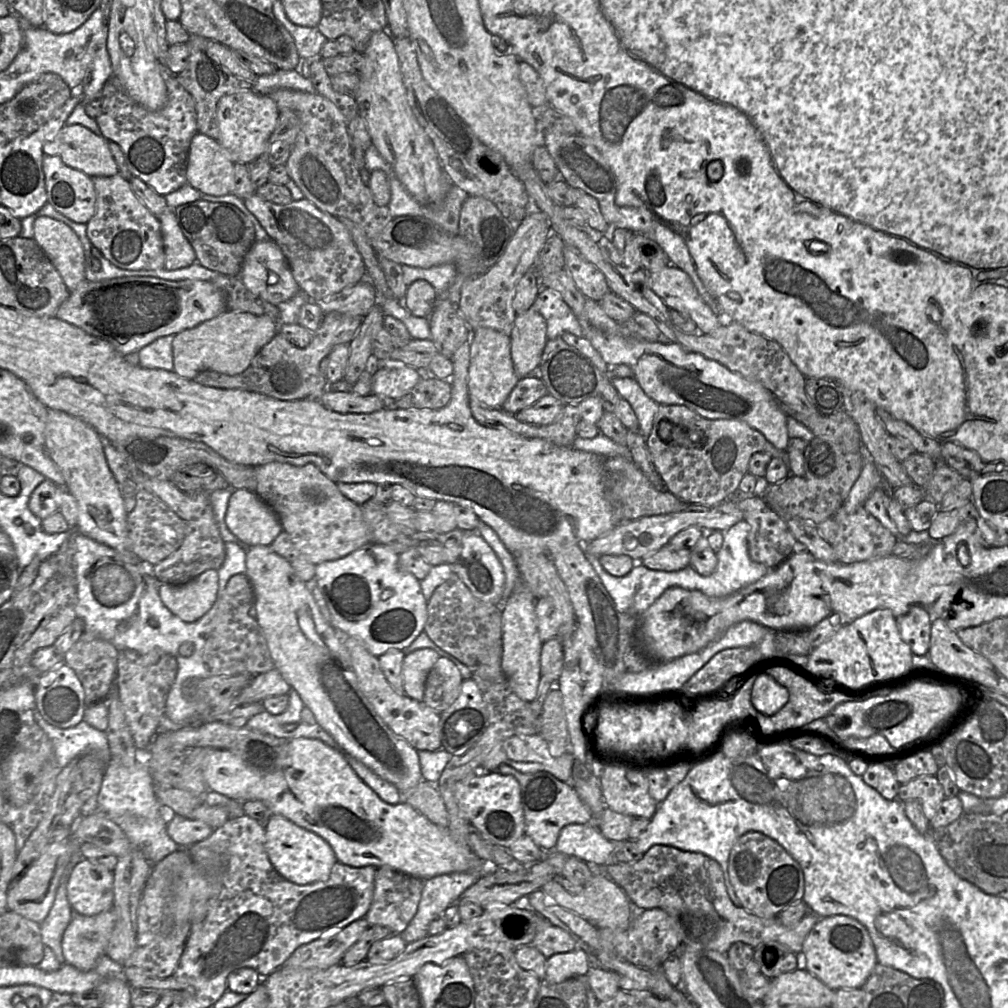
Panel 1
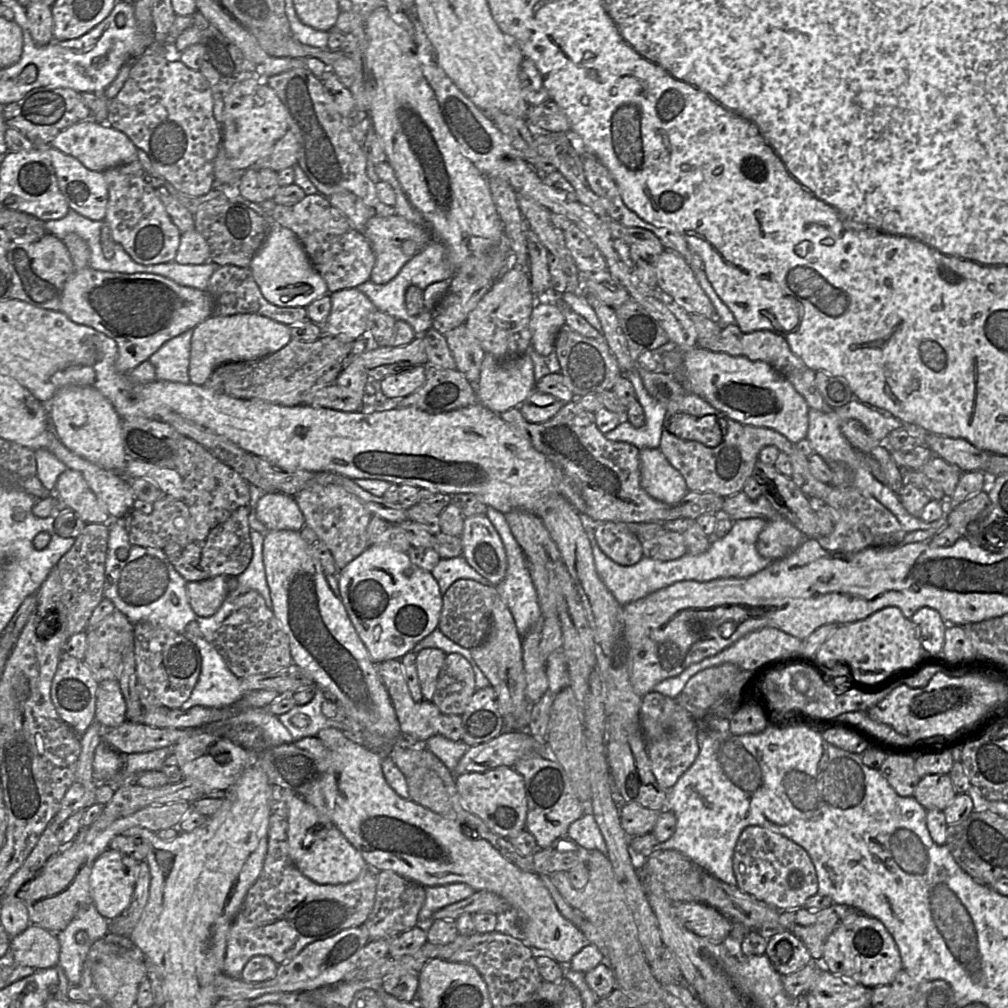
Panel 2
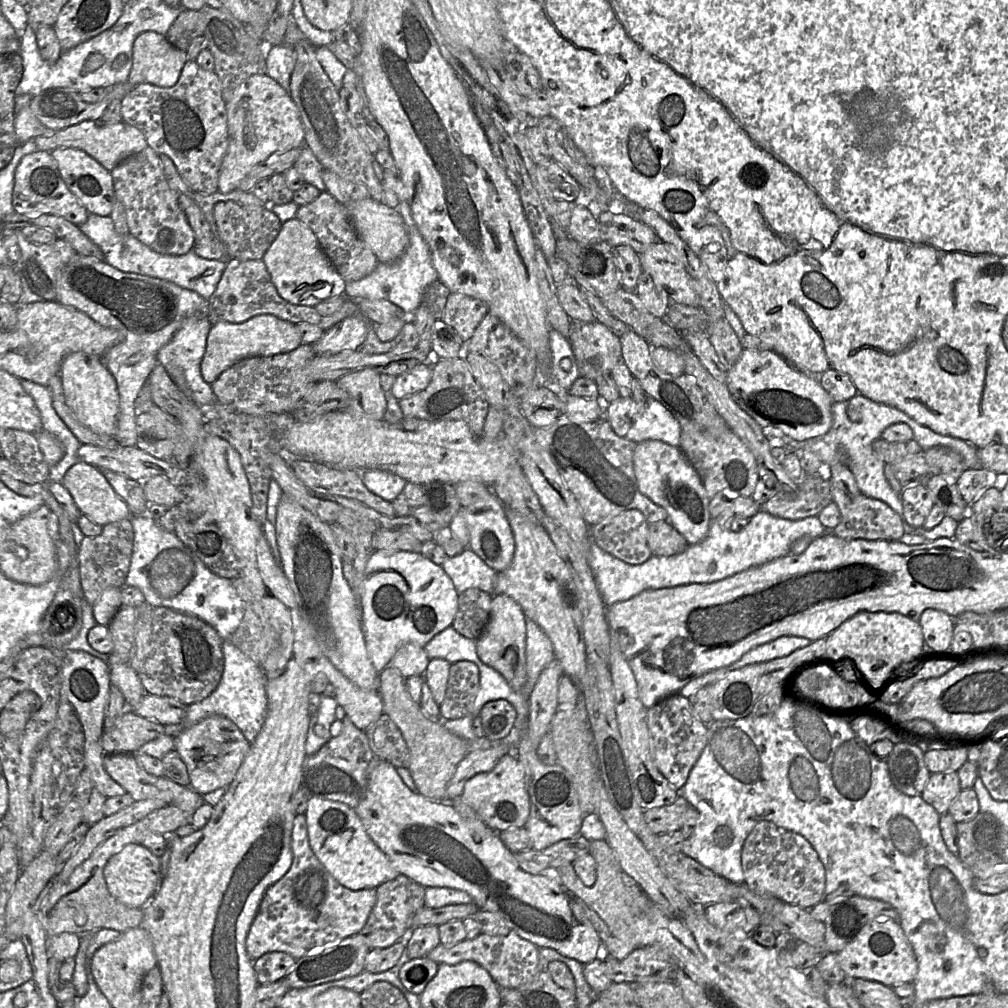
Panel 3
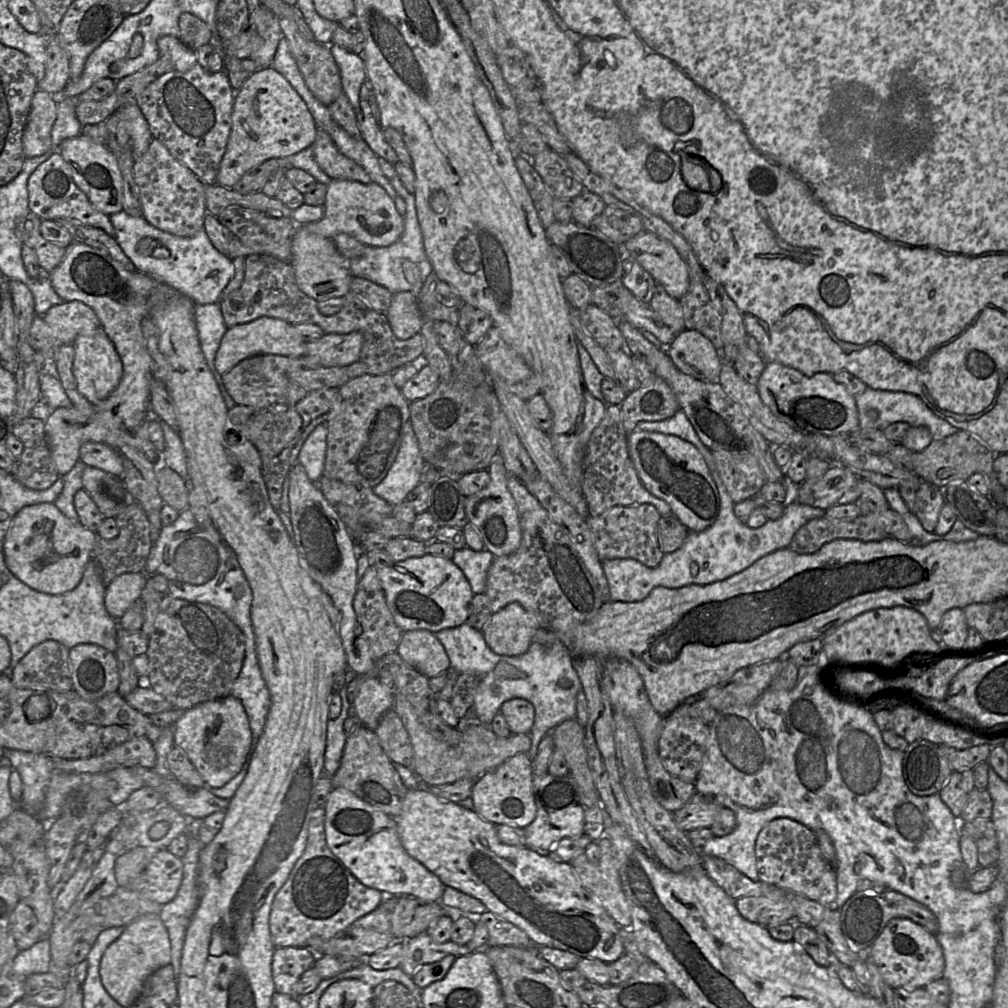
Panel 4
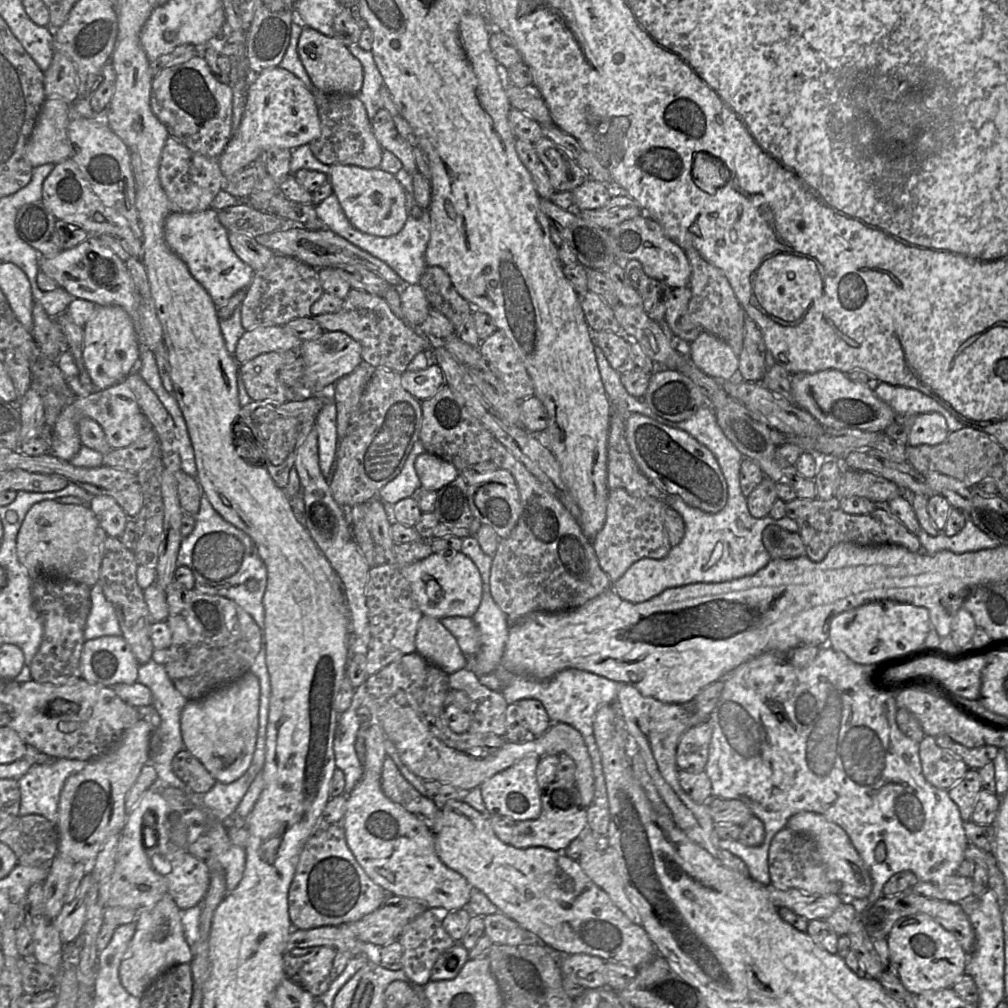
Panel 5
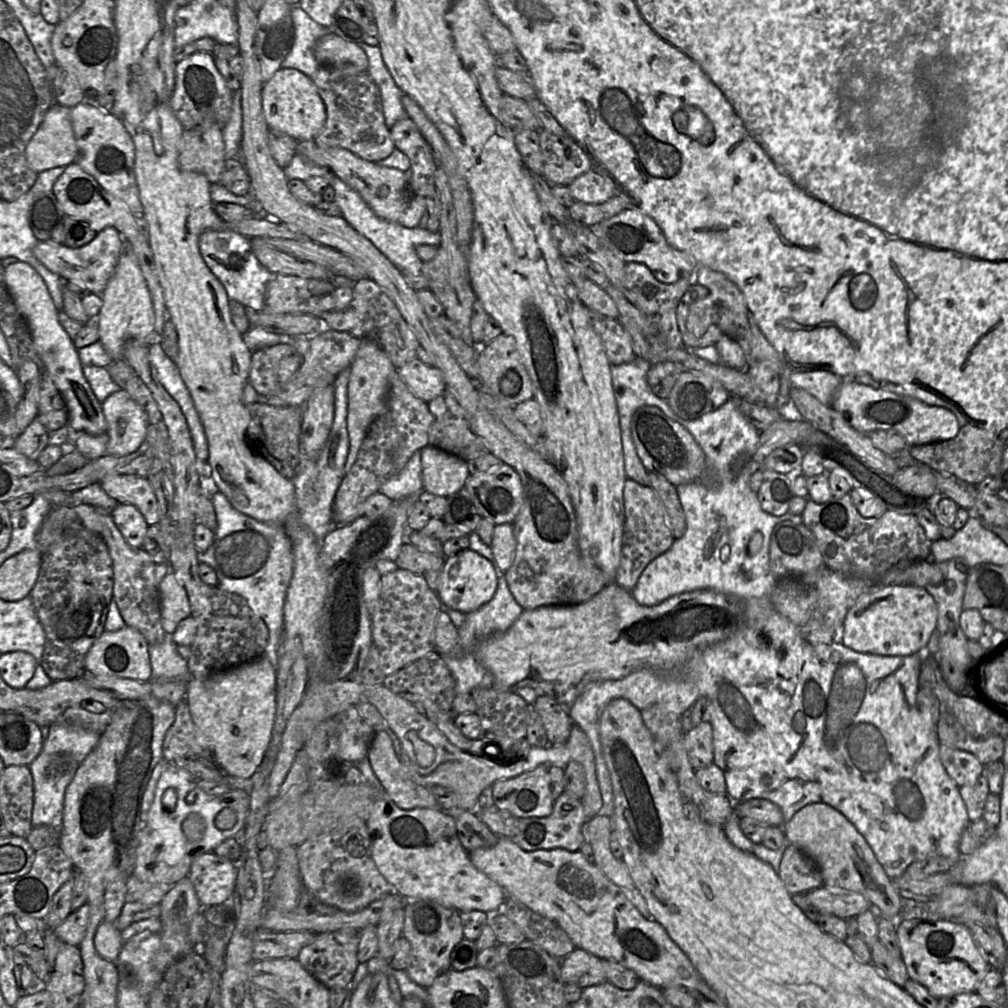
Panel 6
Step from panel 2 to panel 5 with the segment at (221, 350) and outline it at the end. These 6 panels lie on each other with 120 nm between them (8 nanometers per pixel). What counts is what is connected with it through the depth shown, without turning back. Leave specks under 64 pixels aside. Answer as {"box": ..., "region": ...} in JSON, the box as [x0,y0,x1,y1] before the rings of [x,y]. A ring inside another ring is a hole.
{"box":[233,326,302,364],"region":[[[258,326],[245,330],[236,344],[233,356],[240,364],[263,353],[279,350],[299,350],[302,340],[283,326]]]}

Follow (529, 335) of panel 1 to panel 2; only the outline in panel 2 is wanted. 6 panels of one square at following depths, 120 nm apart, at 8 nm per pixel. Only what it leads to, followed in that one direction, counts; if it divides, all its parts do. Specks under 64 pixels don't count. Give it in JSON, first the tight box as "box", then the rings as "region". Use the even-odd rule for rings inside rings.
{"box":[529,302,566,356],"region":[[[537,302],[533,307],[529,322],[530,349],[544,356],[553,352],[557,334],[564,326],[565,320],[566,318],[557,304]]]}

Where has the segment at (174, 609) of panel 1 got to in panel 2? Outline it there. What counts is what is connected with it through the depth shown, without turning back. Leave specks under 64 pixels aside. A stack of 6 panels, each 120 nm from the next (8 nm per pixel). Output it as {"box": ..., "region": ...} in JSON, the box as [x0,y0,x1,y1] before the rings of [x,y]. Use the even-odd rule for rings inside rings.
{"box":[187,575,231,617],"region":[[[220,575],[187,583],[187,596],[196,615],[208,617],[218,610],[228,593],[227,578],[229,577],[231,576]]]}

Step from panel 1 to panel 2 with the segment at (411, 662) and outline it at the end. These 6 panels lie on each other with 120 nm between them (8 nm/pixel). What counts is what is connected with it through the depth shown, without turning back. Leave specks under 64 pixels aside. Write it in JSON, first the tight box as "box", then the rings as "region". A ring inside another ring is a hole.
{"box":[417,648,446,702],"region":[[[436,648],[423,649],[417,654],[417,674],[423,698],[426,701],[432,702],[437,679],[446,655],[442,650]]]}

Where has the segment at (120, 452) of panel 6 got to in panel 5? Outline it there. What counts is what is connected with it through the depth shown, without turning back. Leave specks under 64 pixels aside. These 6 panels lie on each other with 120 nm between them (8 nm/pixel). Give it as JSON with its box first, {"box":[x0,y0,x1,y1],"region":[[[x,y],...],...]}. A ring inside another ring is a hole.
{"box":[51,378,147,461],"region":[[[125,378],[105,390],[95,390],[86,397],[76,395],[76,397],[62,409],[52,427],[51,453],[53,455],[65,461],[71,461],[78,453],[82,446],[78,423],[84,417],[91,418],[100,424],[112,450],[126,448],[135,443],[141,436],[144,427],[147,426],[146,419],[136,396],[127,384],[127,379]]]}

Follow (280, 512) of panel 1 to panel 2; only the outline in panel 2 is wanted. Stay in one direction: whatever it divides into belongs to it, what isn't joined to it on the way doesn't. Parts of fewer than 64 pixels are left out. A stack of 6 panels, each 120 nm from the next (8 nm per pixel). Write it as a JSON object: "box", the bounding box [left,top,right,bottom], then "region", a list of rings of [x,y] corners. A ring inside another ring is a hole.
{"box":[294,485,373,570],"region":[[[313,485],[299,491],[294,499],[304,516],[305,526],[312,529],[326,545],[338,570],[370,546],[368,525],[373,515],[354,494],[338,485]]]}

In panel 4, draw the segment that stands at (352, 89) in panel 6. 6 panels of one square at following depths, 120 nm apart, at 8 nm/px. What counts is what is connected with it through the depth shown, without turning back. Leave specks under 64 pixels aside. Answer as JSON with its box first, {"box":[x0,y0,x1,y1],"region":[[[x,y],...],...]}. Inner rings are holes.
{"box":[312,128,371,182],"region":[[[317,128],[312,148],[316,162],[332,180],[371,182],[363,167],[341,153],[326,131]]]}

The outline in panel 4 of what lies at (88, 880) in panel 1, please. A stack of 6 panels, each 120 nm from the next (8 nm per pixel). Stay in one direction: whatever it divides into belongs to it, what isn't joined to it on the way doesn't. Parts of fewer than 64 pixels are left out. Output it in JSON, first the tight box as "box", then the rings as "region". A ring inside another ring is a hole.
{"box":[114,847,186,905],"region":[[[136,847],[117,858],[114,871],[120,886],[137,891],[146,898],[164,905],[177,896],[184,879],[185,865],[186,863],[181,857],[173,855],[167,850],[154,851]]]}

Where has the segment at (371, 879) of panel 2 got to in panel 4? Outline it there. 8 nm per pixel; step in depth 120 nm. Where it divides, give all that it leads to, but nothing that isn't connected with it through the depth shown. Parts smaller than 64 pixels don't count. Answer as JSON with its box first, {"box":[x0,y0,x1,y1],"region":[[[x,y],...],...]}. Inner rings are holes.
{"box":[269,807,386,948],"region":[[[319,807],[309,823],[305,850],[273,901],[269,918],[272,942],[276,948],[302,948],[308,947],[310,938],[332,938],[374,911],[386,895],[363,885],[333,854],[326,842],[325,809]]]}

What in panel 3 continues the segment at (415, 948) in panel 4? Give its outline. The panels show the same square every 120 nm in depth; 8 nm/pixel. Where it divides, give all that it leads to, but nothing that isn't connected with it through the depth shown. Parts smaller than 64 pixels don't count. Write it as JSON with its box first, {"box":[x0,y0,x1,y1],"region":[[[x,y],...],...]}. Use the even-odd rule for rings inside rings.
{"box":[426,932,540,988],"region":[[[510,932],[506,936],[480,934],[453,946],[439,944],[426,957],[439,964],[455,965],[462,961],[475,962],[489,972],[500,988],[517,988],[532,980],[540,971],[538,947],[514,932]]]}

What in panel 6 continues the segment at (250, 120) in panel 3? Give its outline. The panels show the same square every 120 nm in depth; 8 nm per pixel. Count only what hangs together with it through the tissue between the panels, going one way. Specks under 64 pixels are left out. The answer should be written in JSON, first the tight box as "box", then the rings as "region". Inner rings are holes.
{"box":[262,67,326,142],"region":[[[281,67],[263,84],[262,108],[271,132],[286,134],[298,142],[314,140],[326,122],[326,108],[313,80],[294,68]]]}

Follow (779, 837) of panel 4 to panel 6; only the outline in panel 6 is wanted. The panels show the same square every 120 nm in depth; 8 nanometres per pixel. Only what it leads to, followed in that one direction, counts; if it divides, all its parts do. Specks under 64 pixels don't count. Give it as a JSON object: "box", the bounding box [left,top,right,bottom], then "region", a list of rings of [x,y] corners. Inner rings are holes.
{"box":[778,843,823,895],"region":[[[790,843],[783,852],[778,875],[791,895],[823,886],[823,878],[815,861]]]}

